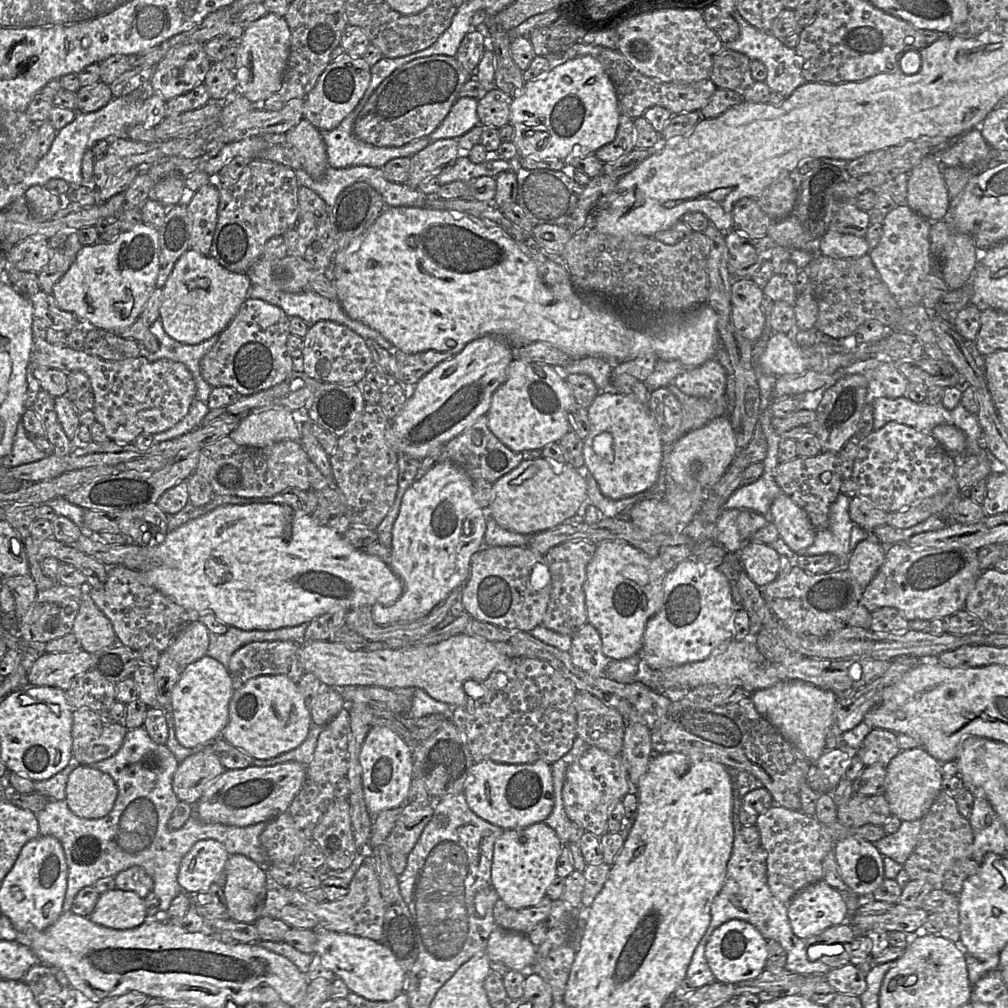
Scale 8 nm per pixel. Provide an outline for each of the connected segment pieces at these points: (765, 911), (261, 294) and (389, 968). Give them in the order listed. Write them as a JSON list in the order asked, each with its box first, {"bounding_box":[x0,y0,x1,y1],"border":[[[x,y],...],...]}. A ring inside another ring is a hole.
[{"bounding_box":[686,769,832,988],"border":[[[729,769],[730,773],[733,776],[733,806],[732,806],[732,821],[734,827],[734,840],[733,840],[733,848],[731,857],[727,864],[727,871],[724,880],[723,887],[719,894],[716,896],[713,901],[711,908],[711,922],[710,925],[705,932],[704,936],[700,940],[695,952],[692,956],[692,960],[688,966],[688,970],[686,973],[686,978],[691,982],[691,985],[695,988],[701,988],[703,986],[712,984],[716,981],[705,956],[705,948],[708,943],[710,936],[713,931],[722,925],[723,923],[732,920],[732,919],[740,919],[744,920],[753,926],[755,926],[761,934],[765,937],[766,940],[775,940],[779,942],[787,953],[787,962],[786,968],[787,970],[800,973],[800,974],[827,974],[832,968],[823,963],[821,960],[812,961],[808,957],[808,948],[806,947],[804,940],[797,937],[792,931],[792,927],[788,918],[788,904],[777,899],[772,893],[768,886],[767,882],[767,851],[764,849],[762,845],[759,846],[750,846],[748,845],[742,834],[742,824],[739,821],[739,810],[741,805],[741,797],[735,787],[735,779],[733,770]]]},{"bounding_box":[248,285,393,354],"border":[[[252,285],[248,298],[262,299],[281,308],[288,317],[298,316],[313,325],[320,320],[330,320],[343,324],[362,336],[365,340],[374,340],[391,354],[393,344],[382,334],[361,321],[352,319],[338,300],[331,300],[315,292],[288,293],[271,291],[258,285]]]},{"bounding_box":[314,927,407,1001],"border":[[[323,927],[314,931],[317,934],[314,955],[320,956],[324,967],[342,979],[350,992],[371,1001],[392,1001],[404,991],[407,972],[381,942]]]}]

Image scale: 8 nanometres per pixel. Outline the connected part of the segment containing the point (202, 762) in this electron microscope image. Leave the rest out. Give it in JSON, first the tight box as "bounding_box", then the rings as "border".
{"bounding_box":[172,751,224,805],"border":[[[198,751],[179,763],[172,789],[180,802],[193,805],[224,771],[216,754]]]}

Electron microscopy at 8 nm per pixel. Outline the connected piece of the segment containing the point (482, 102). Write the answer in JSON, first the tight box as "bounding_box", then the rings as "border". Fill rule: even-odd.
{"bounding_box":[478,87,513,128],"border":[[[494,87],[478,100],[479,125],[501,128],[510,122],[510,105],[513,98]]]}

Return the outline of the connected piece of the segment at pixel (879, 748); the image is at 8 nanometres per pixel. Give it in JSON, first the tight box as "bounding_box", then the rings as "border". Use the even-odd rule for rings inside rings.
{"bounding_box":[856,728,900,767],"border":[[[872,728],[856,750],[865,766],[882,765],[884,767],[900,751],[897,734],[883,728]]]}

